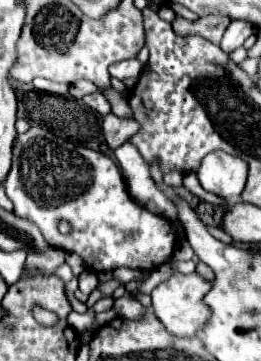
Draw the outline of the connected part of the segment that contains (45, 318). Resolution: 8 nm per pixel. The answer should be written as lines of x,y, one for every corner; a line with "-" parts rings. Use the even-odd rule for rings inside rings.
34,305
34,309
32,309
32,315
34,315
34,319
38,321
38,323
42,323
42,325
56,325
58,323
58,315
56,313
52,313
52,311
46,311
46,309
42,309
40,305

